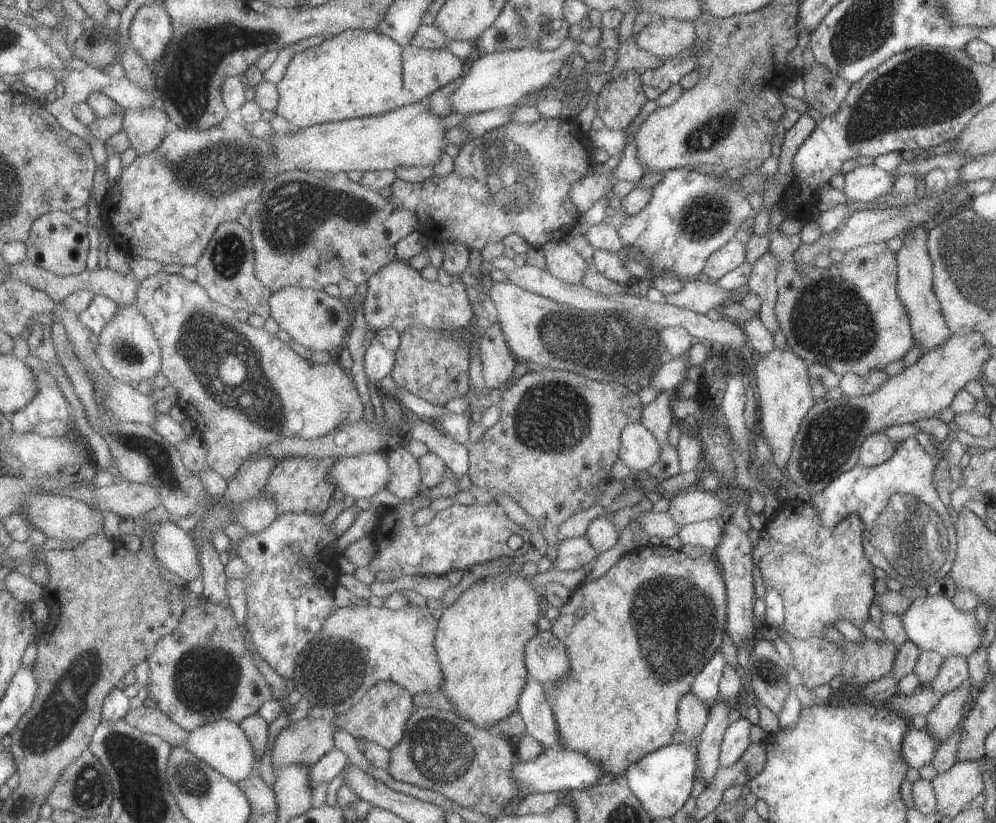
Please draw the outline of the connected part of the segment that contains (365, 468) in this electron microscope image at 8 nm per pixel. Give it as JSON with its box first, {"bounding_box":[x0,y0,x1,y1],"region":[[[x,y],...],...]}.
{"bounding_box":[329,452,392,502],"region":[[[368,452],[345,457],[329,470],[329,478],[346,502],[357,498],[370,499],[387,489],[392,468],[389,468],[387,452]]]}

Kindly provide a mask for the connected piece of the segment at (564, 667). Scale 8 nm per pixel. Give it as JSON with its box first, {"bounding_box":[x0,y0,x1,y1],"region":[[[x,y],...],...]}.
{"bounding_box":[525,631,572,684],"region":[[[539,631],[525,646],[525,664],[541,684],[559,682],[572,672],[567,646],[553,632]]]}

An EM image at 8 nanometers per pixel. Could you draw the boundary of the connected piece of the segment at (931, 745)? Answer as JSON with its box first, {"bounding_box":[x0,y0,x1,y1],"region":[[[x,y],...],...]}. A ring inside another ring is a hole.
{"bounding_box":[899,726,938,769],"region":[[[910,726],[903,734],[899,754],[908,767],[918,769],[931,763],[938,745],[925,729],[917,730]]]}

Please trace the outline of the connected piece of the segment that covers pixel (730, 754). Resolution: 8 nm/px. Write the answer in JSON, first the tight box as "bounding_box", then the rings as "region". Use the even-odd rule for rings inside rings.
{"bounding_box":[718,718,751,766],"region":[[[739,718],[729,723],[722,736],[718,763],[720,766],[731,766],[750,744],[749,733],[751,723],[745,718]]]}

